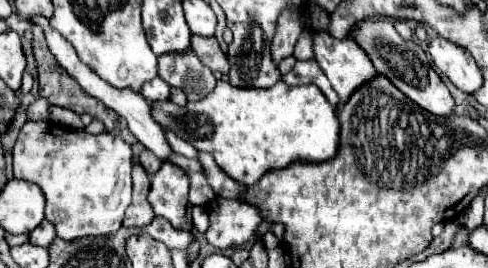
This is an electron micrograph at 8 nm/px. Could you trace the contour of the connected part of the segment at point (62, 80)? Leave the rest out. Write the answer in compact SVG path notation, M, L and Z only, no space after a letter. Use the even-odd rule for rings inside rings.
M31 24L33 26L33 54L35 54L35 62L37 62L37 70L39 70L39 94L49 98L53 106L61 106L61 108L71 108L77 114L91 114L97 116L103 124L105 130L111 132L113 128L127 128L127 122L123 122L123 116L115 114L113 110L107 110L107 106L103 106L103 102L99 102L97 98L93 98L91 94L83 92L83 88L75 82L75 78L71 78L69 74L63 72L63 68L59 66L59 62L55 60L55 56L51 54L51 50L47 48L47 40L45 40L45 32L39 24Z

